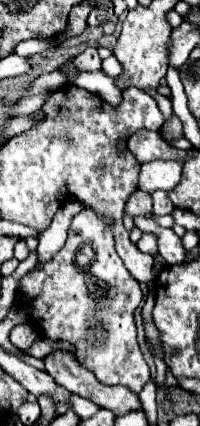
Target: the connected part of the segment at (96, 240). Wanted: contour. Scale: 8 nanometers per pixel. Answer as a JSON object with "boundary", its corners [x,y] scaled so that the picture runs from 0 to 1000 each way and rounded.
{"boundary":[[[420,484],[360,512],[310,587],[100,653],[100,700],[80,714],[130,728],[210,793],[340,803],[360,812],[350,831],[370,831],[490,897],[540,906],[600,901],[700,925],[750,892],[750,864],[690,817],[670,761],[670,728],[710,704],[710,681],[570,587],[560,526],[570,516],[550,516],[550,507]]]}

